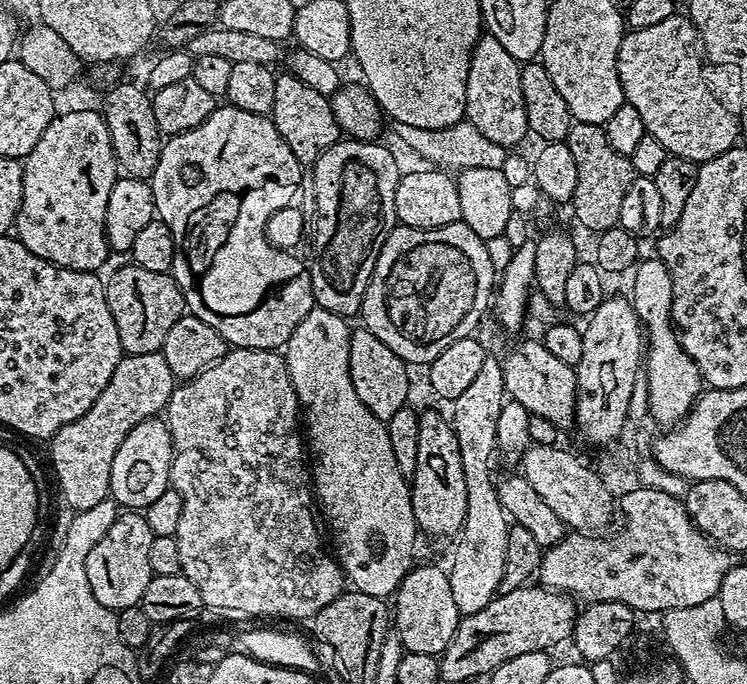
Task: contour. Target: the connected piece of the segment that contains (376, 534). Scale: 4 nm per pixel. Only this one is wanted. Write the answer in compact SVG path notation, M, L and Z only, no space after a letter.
M314 306L310 314L306 314L302 322L298 322L294 334L290 334L282 355L306 425L314 496L318 501L319 511L322 516L324 511L324 516L336 535L334 555L340 561L347 583L355 591L381 598L391 597L404 575L414 566L412 551L416 548L418 529L414 522L412 490L402 470L398 470L398 462L394 462L394 449L390 447L387 423L366 410L350 378L349 321L330 310Z

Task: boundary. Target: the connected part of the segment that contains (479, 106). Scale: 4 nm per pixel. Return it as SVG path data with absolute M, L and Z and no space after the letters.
M482 34L472 51L470 70L466 74L466 120L478 129L490 142L515 149L524 136L529 135L526 122L526 102L522 98L521 61L510 58L510 53L498 42L498 38Z

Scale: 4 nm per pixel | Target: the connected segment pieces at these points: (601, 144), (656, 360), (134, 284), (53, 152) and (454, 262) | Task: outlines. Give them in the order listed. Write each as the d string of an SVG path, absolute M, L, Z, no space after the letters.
M574 122L568 131L566 143L578 165L578 186L570 202L570 209L576 215L577 222L582 227L589 228L592 234L599 234L619 225L626 190L630 190L630 182L637 175L632 168L631 159L618 154L618 150L610 146L610 138L606 138L601 125L590 122Z
M658 258L641 259L635 265L632 277L632 309L642 325L646 337L646 359L642 364L642 372L648 381L648 410L651 419L656 419L663 426L675 426L687 416L696 397L702 391L700 371L690 354L684 352L680 345L680 337L672 322L672 283L670 270Z
M131 262L125 264L125 268L106 276L104 286L110 314L114 314L114 326L118 326L120 347L129 356L159 352L174 322L185 315L184 295L171 274L142 270L142 266Z
M80 108L77 112L61 111L50 122L50 126L46 126L42 138L38 138L38 146L30 150L22 163L22 202L14 225L16 239L26 246L26 250L30 250L30 254L38 254L38 258L60 268L99 273L100 267L110 257L104 219L106 202L110 202L110 190L118 179L110 130L103 115L99 111L91 112L88 108Z
M463 222L442 226L434 230L418 230L417 228L397 226L392 229L392 233L386 238L386 242L378 254L378 262L374 266L374 274L364 291L364 301L360 307L359 315L364 316L364 320L362 320L363 327L369 328L375 336L382 338L382 342L386 342L386 346L390 346L390 350L394 350L394 354L398 354L398 358L402 358L412 366L415 366L415 364L427 366L431 364L434 358L438 358L438 354L442 354L442 350L446 350L446 346L450 346L450 342L458 342L458 338L466 338L477 331L475 328L479 326L484 311L487 308L489 311L490 301L494 296L494 285L497 280L498 272L491 266L485 240L479 237L478 234L474 234L470 230L470 226Z

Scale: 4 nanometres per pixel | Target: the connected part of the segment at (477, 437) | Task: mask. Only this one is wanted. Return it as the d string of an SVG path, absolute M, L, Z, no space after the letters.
M490 354L484 358L481 372L468 389L452 402L450 419L458 438L467 504L464 527L447 573L454 602L462 616L476 613L488 605L501 589L502 578L507 573L506 549L511 525L498 498L496 480L492 478L492 460L495 461L497 453L498 419L506 397L503 363L499 357L494 358Z

